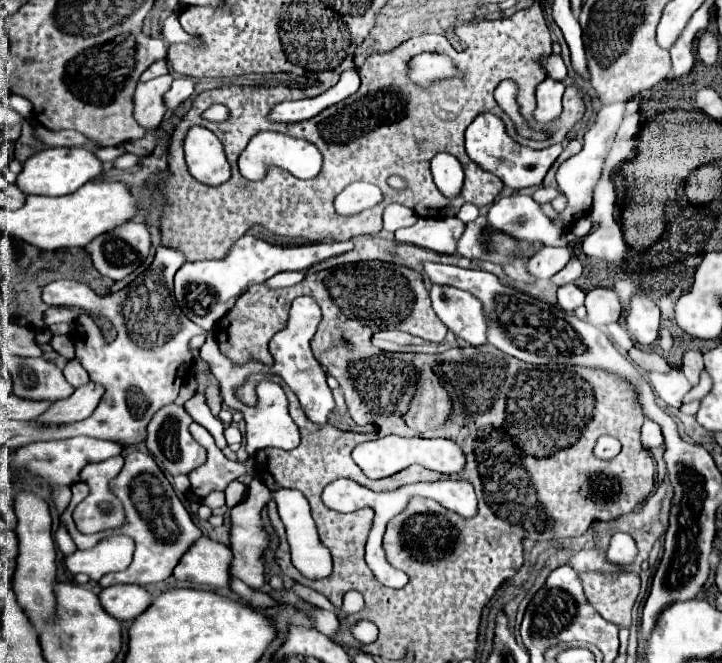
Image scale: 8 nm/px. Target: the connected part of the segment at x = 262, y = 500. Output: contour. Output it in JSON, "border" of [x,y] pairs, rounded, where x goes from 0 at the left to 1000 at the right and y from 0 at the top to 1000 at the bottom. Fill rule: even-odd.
{"border":[[[350,722],[343,736],[339,754],[320,766],[320,808],[317,808],[317,814],[320,814],[323,845],[317,851],[317,863],[323,869],[334,872],[342,884],[356,890],[367,878],[367,872],[364,872],[364,863],[367,863],[364,833],[367,833],[367,827],[373,821],[373,805],[370,805],[370,799],[364,793],[361,769],[375,754],[375,739],[357,722]]]}

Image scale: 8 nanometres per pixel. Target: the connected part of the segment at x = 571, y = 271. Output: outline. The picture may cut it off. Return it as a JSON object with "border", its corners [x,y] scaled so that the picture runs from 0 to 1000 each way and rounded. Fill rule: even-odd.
{"border":[[[794,386],[794,389],[785,395],[785,401],[783,401],[780,407],[774,407],[774,410],[763,419],[763,425],[771,428],[771,431],[780,431],[780,428],[785,428],[785,425],[796,425],[802,416],[805,416],[805,395]]]}

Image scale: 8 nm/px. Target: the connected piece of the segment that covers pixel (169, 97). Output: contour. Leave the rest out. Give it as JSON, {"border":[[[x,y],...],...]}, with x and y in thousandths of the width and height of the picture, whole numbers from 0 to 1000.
{"border":[[[245,118],[245,121],[240,121],[237,136],[229,142],[231,163],[245,163],[251,154],[265,148],[267,139],[270,139],[270,121],[265,121],[265,118]]]}

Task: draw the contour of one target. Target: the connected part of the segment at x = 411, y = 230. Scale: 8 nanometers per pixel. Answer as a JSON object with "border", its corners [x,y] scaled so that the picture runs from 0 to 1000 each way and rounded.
{"border":[[[633,329],[578,332],[572,341],[550,347],[547,362],[561,368],[575,368],[608,383],[630,383],[641,347],[644,338]]]}

